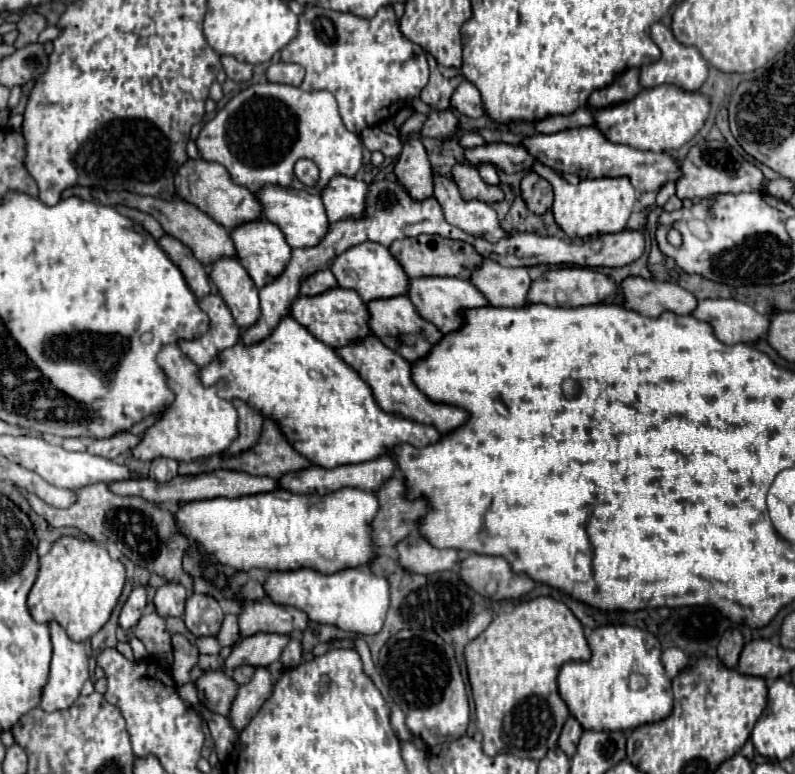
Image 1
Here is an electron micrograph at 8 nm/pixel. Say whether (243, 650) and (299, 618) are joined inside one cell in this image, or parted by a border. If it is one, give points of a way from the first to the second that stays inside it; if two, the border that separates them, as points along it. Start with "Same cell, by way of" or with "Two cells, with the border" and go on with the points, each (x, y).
Two cells, with the border (241, 638), (249, 637), (250, 635), (254, 635), (254, 633), (261, 632), (291, 636)

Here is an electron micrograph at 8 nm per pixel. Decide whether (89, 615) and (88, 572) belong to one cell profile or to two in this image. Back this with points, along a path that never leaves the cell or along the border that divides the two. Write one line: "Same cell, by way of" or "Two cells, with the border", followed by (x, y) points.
Same cell, by way of (90, 601)

